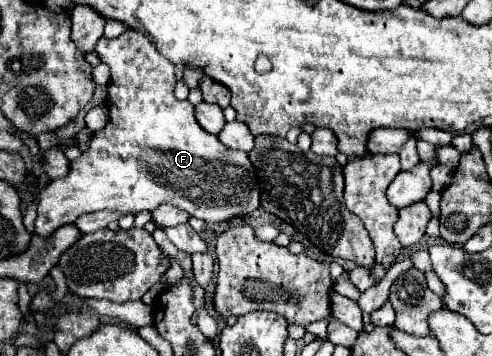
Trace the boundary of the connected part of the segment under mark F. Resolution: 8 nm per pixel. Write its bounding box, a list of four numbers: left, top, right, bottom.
[37,32,259,238]

